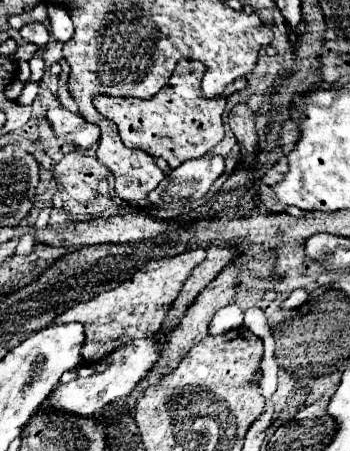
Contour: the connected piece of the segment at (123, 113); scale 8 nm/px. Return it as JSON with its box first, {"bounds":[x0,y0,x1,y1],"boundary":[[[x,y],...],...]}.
{"bounds":[94,58,226,170],"boundary":[[[182,58],[170,78],[170,82],[150,100],[136,100],[136,98],[112,98],[112,96],[94,96],[96,110],[112,120],[118,126],[120,138],[124,146],[144,150],[152,156],[160,156],[168,162],[174,170],[182,162],[204,156],[210,152],[222,138],[224,138],[224,124],[222,112],[226,106],[224,96],[204,98],[200,92],[200,82],[204,76],[206,66],[202,62]]]}

